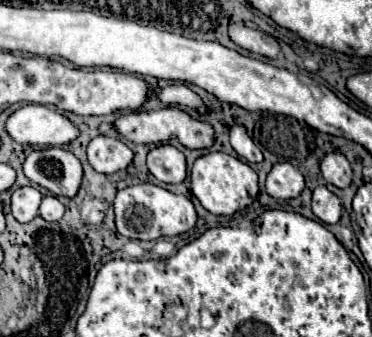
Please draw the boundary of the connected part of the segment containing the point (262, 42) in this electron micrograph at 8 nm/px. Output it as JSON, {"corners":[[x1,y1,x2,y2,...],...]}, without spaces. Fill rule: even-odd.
{"corners":[[230,25,230,39,250,53,258,53,262,57,276,59,280,55,280,45,272,35,248,29,244,25]]}

